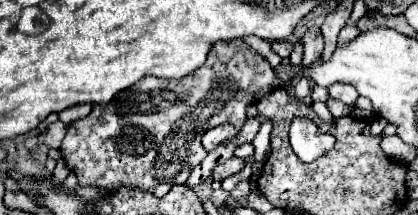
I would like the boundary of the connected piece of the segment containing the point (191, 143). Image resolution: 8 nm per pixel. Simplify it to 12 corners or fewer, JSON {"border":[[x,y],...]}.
{"border":[[242,38],[68,124],[80,186],[164,196],[280,76]]}

